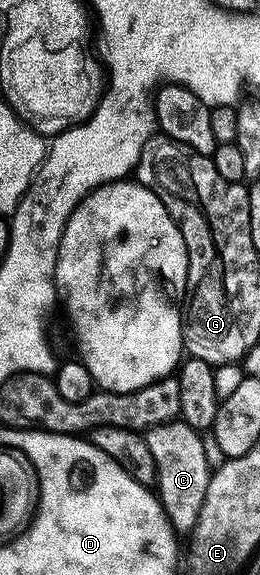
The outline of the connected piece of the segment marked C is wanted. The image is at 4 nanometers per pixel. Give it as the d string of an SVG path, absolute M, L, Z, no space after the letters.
M178 418L171 421L170 424L157 424L154 428L148 429L144 433L147 446L151 450L151 458L155 458L157 467L157 482L155 485L156 495L159 497L165 517L173 526L174 533L181 532L192 533L197 527L197 519L201 513L203 502L207 498L207 486L211 475L209 468L209 456L205 453L205 444L202 437L192 428L187 426L184 420Z

